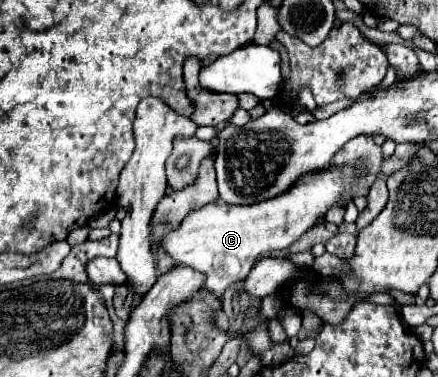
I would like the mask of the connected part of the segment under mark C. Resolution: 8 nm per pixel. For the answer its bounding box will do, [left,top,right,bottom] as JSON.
[163,163,365,297]

